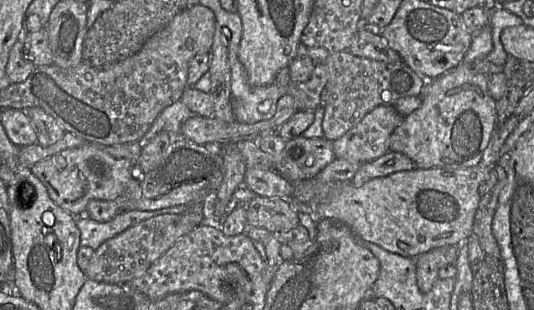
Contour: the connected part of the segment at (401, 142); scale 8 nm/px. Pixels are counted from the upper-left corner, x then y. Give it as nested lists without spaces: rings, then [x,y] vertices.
[[[488,25],[473,33],[471,44],[457,66],[425,81],[418,109],[405,116],[389,139],[389,151],[408,156],[416,168],[467,168],[477,165],[491,144],[497,128],[496,101],[488,92],[489,75],[474,73],[471,65],[492,51],[492,29]]]

